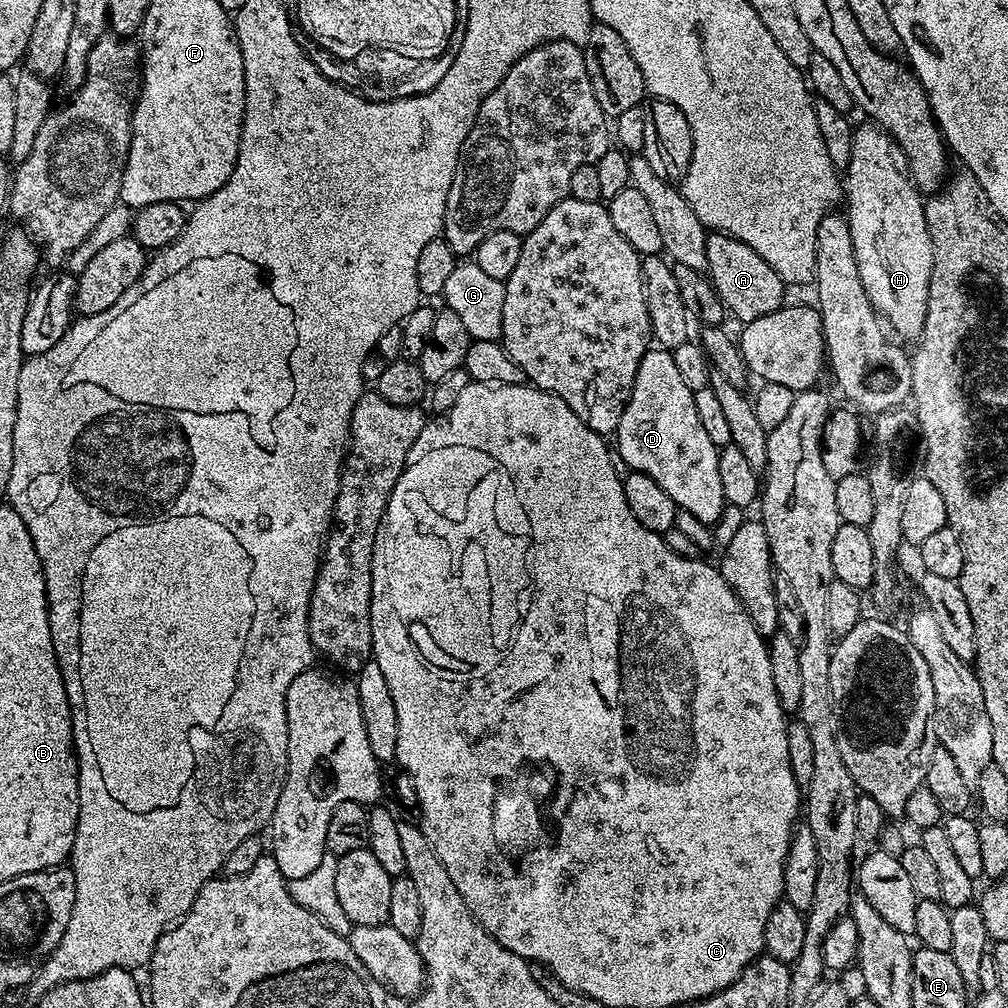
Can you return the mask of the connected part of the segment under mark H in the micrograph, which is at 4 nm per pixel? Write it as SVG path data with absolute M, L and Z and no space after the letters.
M864 122L861 128L859 125L853 131L850 162L842 180L842 192L846 197L846 204L848 200L846 215L850 226L850 238L854 242L858 274L862 274L862 286L866 286L866 294L870 302L880 313L880 319L897 337L919 337L922 326L926 322L928 309L928 291L932 273L932 239L926 226L922 193L912 183L904 151L878 125Z

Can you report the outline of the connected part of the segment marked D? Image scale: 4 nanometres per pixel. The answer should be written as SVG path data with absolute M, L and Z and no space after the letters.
M659 346L649 347L642 362L638 362L638 374L634 374L634 390L630 390L628 404L622 410L622 418L614 433L614 448L621 452L631 471L645 472L674 498L677 508L690 510L694 518L712 526L722 514L726 501L722 494L722 478L718 475L720 453L714 442L706 435L702 421L698 419L698 409L694 406L696 394L682 382L678 366L671 351Z

